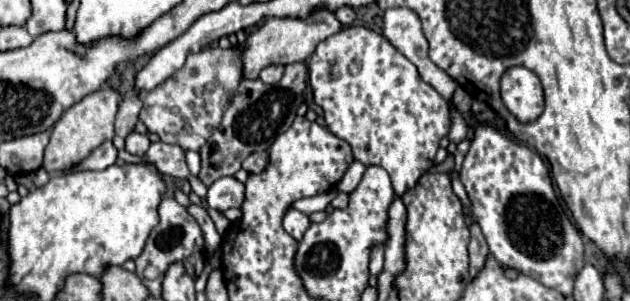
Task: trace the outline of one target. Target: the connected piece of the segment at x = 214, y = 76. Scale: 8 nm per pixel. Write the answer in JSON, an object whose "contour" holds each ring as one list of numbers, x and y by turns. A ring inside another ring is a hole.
{"contour":[[204,47,200,53,190,53,186,57,186,63,182,69,178,69,164,85,158,85,156,89,142,93,142,111,140,121,146,125,148,133,156,133,160,141,168,145,180,145,184,151,200,151,200,147,208,141,208,137,218,129,224,109,228,107,228,101,234,97,238,85,242,81,242,65,240,65,240,47]]}

